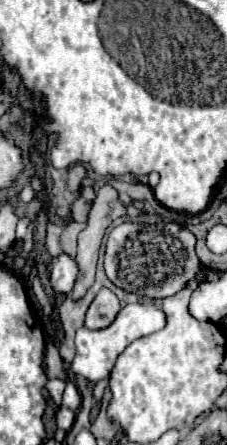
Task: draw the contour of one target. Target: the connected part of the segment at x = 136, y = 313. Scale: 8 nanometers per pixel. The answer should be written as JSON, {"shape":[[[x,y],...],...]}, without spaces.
{"shape":[[[125,305],[115,321],[107,327],[107,329],[87,329],[87,327],[81,327],[75,335],[75,344],[77,352],[75,359],[70,365],[71,371],[75,375],[81,375],[91,379],[91,381],[101,381],[105,377],[109,377],[111,369],[115,367],[115,361],[119,359],[119,355],[123,353],[123,349],[139,339],[139,337],[145,337],[145,335],[151,335],[155,331],[159,331],[161,327],[165,325],[165,315],[161,309],[157,309],[155,305]]]}

